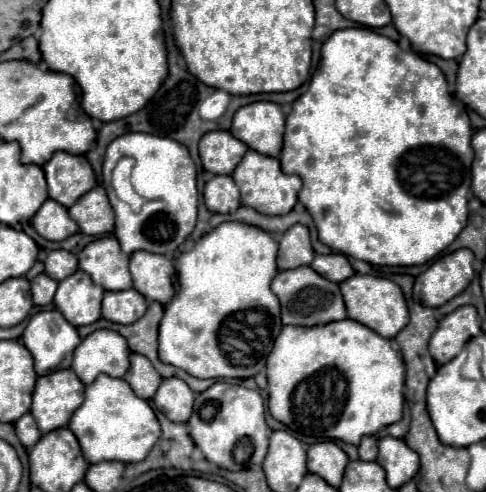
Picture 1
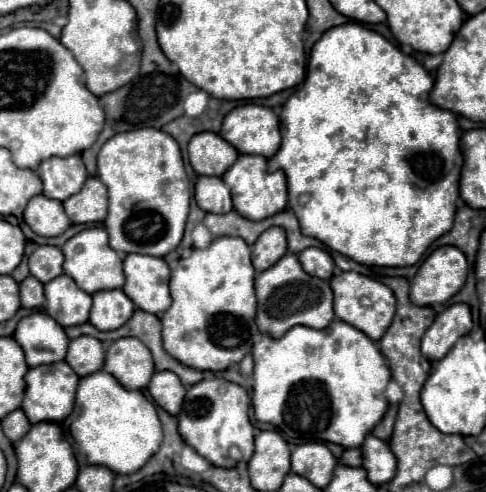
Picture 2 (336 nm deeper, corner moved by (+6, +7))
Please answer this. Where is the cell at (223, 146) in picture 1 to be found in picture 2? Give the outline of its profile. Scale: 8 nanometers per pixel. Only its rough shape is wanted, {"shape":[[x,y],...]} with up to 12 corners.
{"shape":[[214,132],[188,144],[196,174],[222,176],[238,158]]}

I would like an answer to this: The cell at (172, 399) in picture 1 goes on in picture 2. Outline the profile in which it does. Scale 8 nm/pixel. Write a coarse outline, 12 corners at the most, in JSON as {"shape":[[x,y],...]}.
{"shape":[[154,372],[148,392],[172,416],[186,394],[174,372]]}

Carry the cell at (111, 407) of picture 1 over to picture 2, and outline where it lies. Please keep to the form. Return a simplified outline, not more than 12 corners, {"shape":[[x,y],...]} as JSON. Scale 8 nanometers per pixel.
{"shape":[[108,372],[84,376],[63,432],[80,464],[138,472],[156,408]]}

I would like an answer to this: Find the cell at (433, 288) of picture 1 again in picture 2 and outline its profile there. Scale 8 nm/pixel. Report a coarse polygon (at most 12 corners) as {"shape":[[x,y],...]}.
{"shape":[[456,246],[436,248],[418,268],[410,300],[448,302],[466,282]]}

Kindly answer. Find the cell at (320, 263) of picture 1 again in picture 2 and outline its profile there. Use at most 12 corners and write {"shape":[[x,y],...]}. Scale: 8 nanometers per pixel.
{"shape":[[306,248],[298,260],[310,276],[330,280],[334,260],[326,250]]}

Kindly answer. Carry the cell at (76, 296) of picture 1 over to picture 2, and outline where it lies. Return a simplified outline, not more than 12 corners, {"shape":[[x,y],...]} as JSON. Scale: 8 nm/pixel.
{"shape":[[62,274],[44,286],[62,328],[88,322],[92,296]]}

